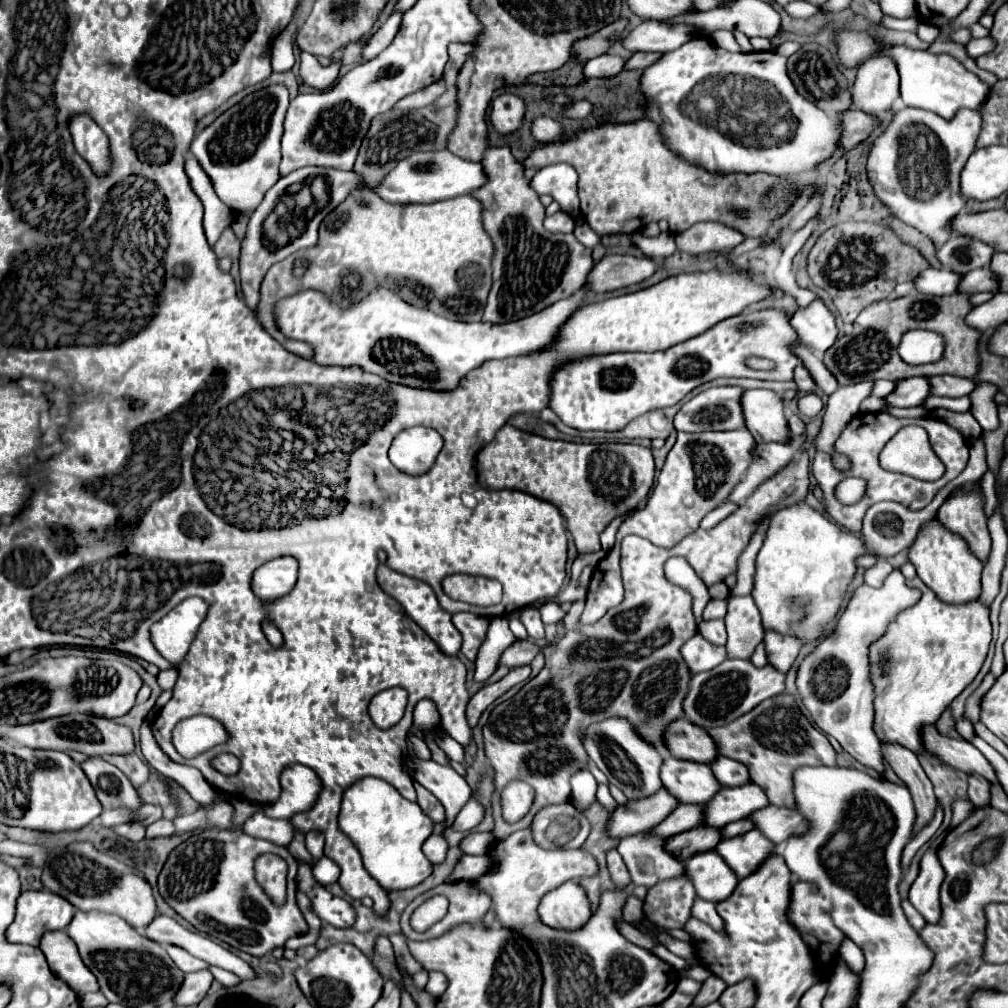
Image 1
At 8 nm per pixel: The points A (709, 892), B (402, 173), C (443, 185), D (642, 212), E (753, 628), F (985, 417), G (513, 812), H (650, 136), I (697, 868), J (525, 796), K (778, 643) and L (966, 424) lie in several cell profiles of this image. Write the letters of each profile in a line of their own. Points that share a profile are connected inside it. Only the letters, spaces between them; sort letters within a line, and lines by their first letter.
A I
B C
D H
E
F
G J
K
L

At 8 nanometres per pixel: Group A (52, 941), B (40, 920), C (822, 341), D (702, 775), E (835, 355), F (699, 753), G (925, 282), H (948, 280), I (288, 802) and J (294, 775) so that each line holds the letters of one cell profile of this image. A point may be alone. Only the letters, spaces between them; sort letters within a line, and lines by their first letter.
A
B
C
D
E
F
G H
I J

